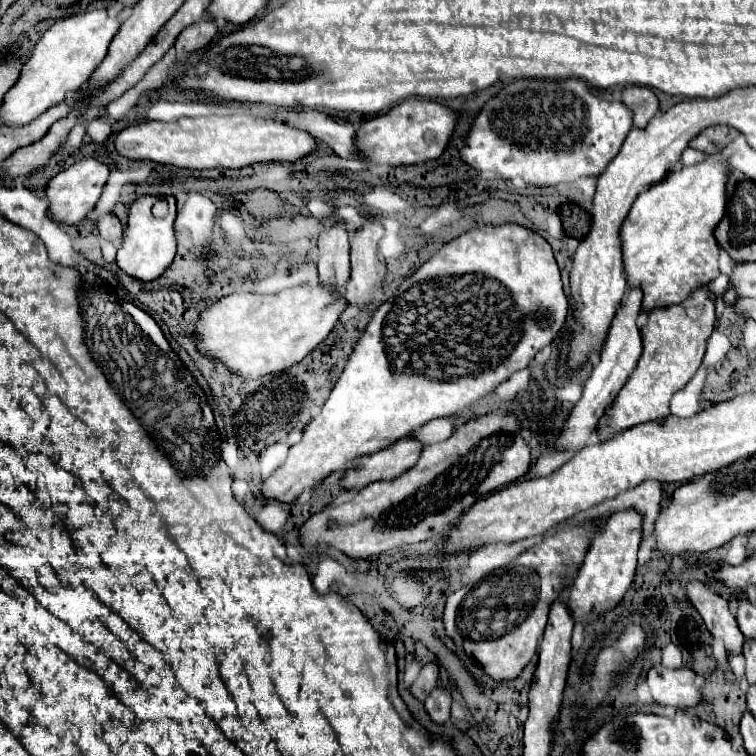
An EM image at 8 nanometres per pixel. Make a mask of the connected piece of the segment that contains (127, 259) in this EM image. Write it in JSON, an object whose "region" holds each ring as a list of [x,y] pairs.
{"region":[[[141,197],[131,205],[129,211],[129,223],[125,229],[125,237],[123,237],[123,245],[117,251],[117,267],[127,273],[133,279],[139,281],[153,281],[157,277],[163,275],[163,271],[173,263],[175,257],[175,233],[173,233],[173,221],[175,221],[175,199],[169,197],[167,201],[167,213],[161,219],[155,219],[153,215],[153,205],[161,201],[159,197]]]}

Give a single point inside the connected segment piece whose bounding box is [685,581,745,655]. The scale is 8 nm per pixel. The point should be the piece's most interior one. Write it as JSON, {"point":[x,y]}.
{"point":[715,611]}

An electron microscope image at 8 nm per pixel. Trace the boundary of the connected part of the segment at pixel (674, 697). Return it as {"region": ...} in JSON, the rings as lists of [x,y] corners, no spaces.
{"region":[[[653,665],[647,671],[647,685],[651,697],[657,705],[671,705],[677,709],[695,707],[701,701],[701,689],[695,685],[697,675],[687,669],[667,669],[663,665]]]}

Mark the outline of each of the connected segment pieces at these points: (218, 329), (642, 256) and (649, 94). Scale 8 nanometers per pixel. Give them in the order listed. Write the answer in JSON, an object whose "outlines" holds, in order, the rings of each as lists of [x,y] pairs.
{"outlines":[[[[293,287],[275,295],[233,293],[199,313],[195,321],[195,347],[203,357],[217,359],[243,379],[275,375],[305,359],[335,327],[347,301],[341,291],[315,287]]],[[[707,155],[699,165],[669,173],[633,203],[629,219],[621,225],[621,247],[625,277],[629,277],[629,287],[641,287],[645,313],[683,303],[689,293],[719,277],[719,245],[713,231],[725,213],[727,181],[727,161],[721,155]]],[[[631,85],[623,89],[623,103],[637,115],[643,117],[643,121],[649,121],[659,107],[659,101],[655,97],[655,93],[649,87],[639,87],[639,85]]]]}

